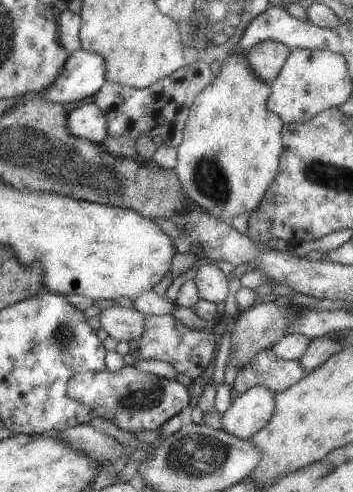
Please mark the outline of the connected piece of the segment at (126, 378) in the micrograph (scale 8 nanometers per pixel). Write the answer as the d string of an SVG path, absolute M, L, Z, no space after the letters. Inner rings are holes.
M125 365L120 370L79 373L69 380L70 397L93 410L92 416L110 420L121 430L137 432L155 430L163 422L177 414L187 402L187 388L174 379L156 377L131 365Z

